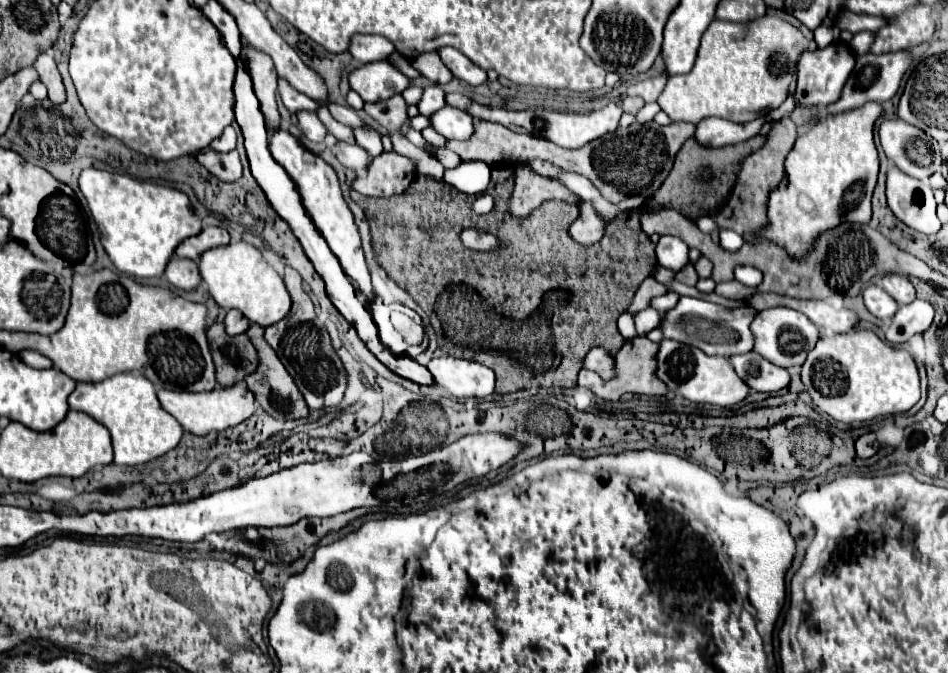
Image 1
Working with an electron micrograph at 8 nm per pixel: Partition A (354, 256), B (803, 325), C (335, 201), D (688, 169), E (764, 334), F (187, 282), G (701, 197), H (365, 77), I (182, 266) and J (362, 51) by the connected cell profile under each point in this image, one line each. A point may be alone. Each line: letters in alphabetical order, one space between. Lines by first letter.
A C
B E
D G
F I
H
J

